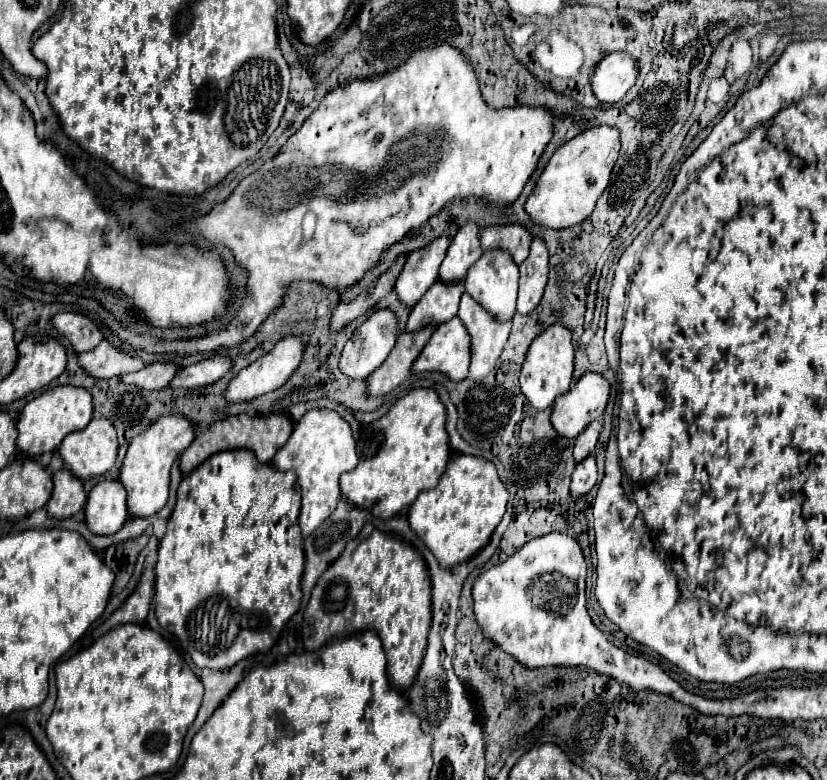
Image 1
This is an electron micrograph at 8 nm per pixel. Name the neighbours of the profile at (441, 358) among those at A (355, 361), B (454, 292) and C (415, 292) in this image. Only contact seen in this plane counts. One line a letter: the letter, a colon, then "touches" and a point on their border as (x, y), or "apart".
A: apart
B: touches (446, 321)
C: apart

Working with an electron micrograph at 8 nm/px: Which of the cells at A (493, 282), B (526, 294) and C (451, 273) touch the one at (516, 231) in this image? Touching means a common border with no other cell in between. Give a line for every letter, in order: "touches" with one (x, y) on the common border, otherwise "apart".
A: touches (507, 253)
B: touches (528, 253)
C: touches (479, 241)

